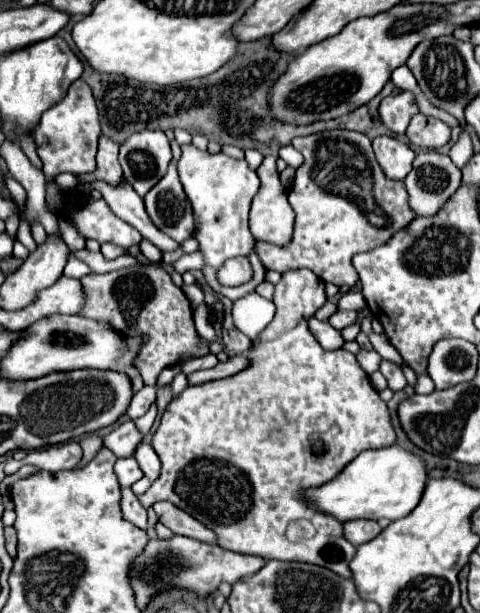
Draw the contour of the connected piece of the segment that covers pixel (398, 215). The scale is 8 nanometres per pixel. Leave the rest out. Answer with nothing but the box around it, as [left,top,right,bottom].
[254,130,416,286]

